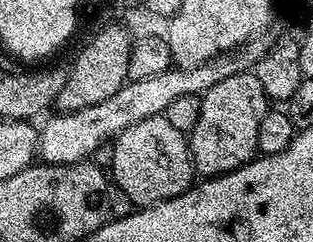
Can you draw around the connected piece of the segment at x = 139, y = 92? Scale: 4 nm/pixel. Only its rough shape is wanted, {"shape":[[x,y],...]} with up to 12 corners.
{"shape":[[255,36],[204,64],[127,81],[40,126],[37,157],[80,162],[132,124],[165,115],[266,55]]}

